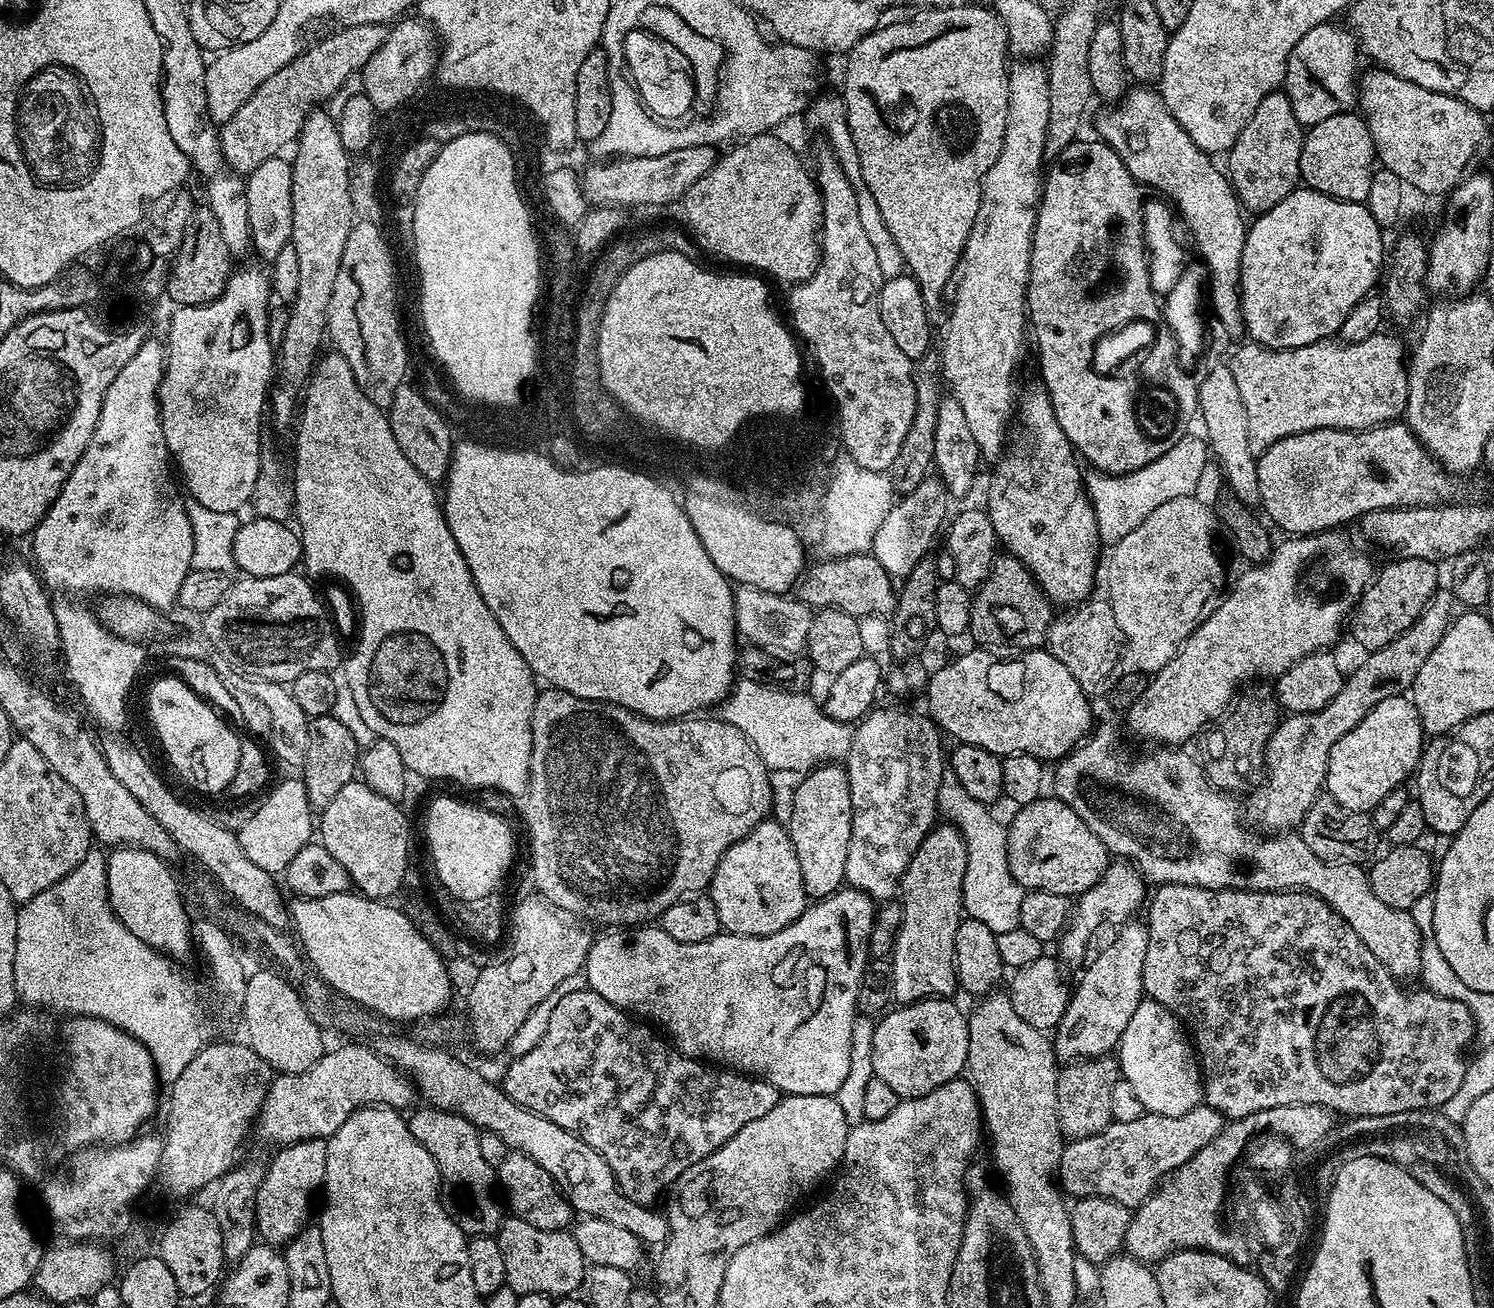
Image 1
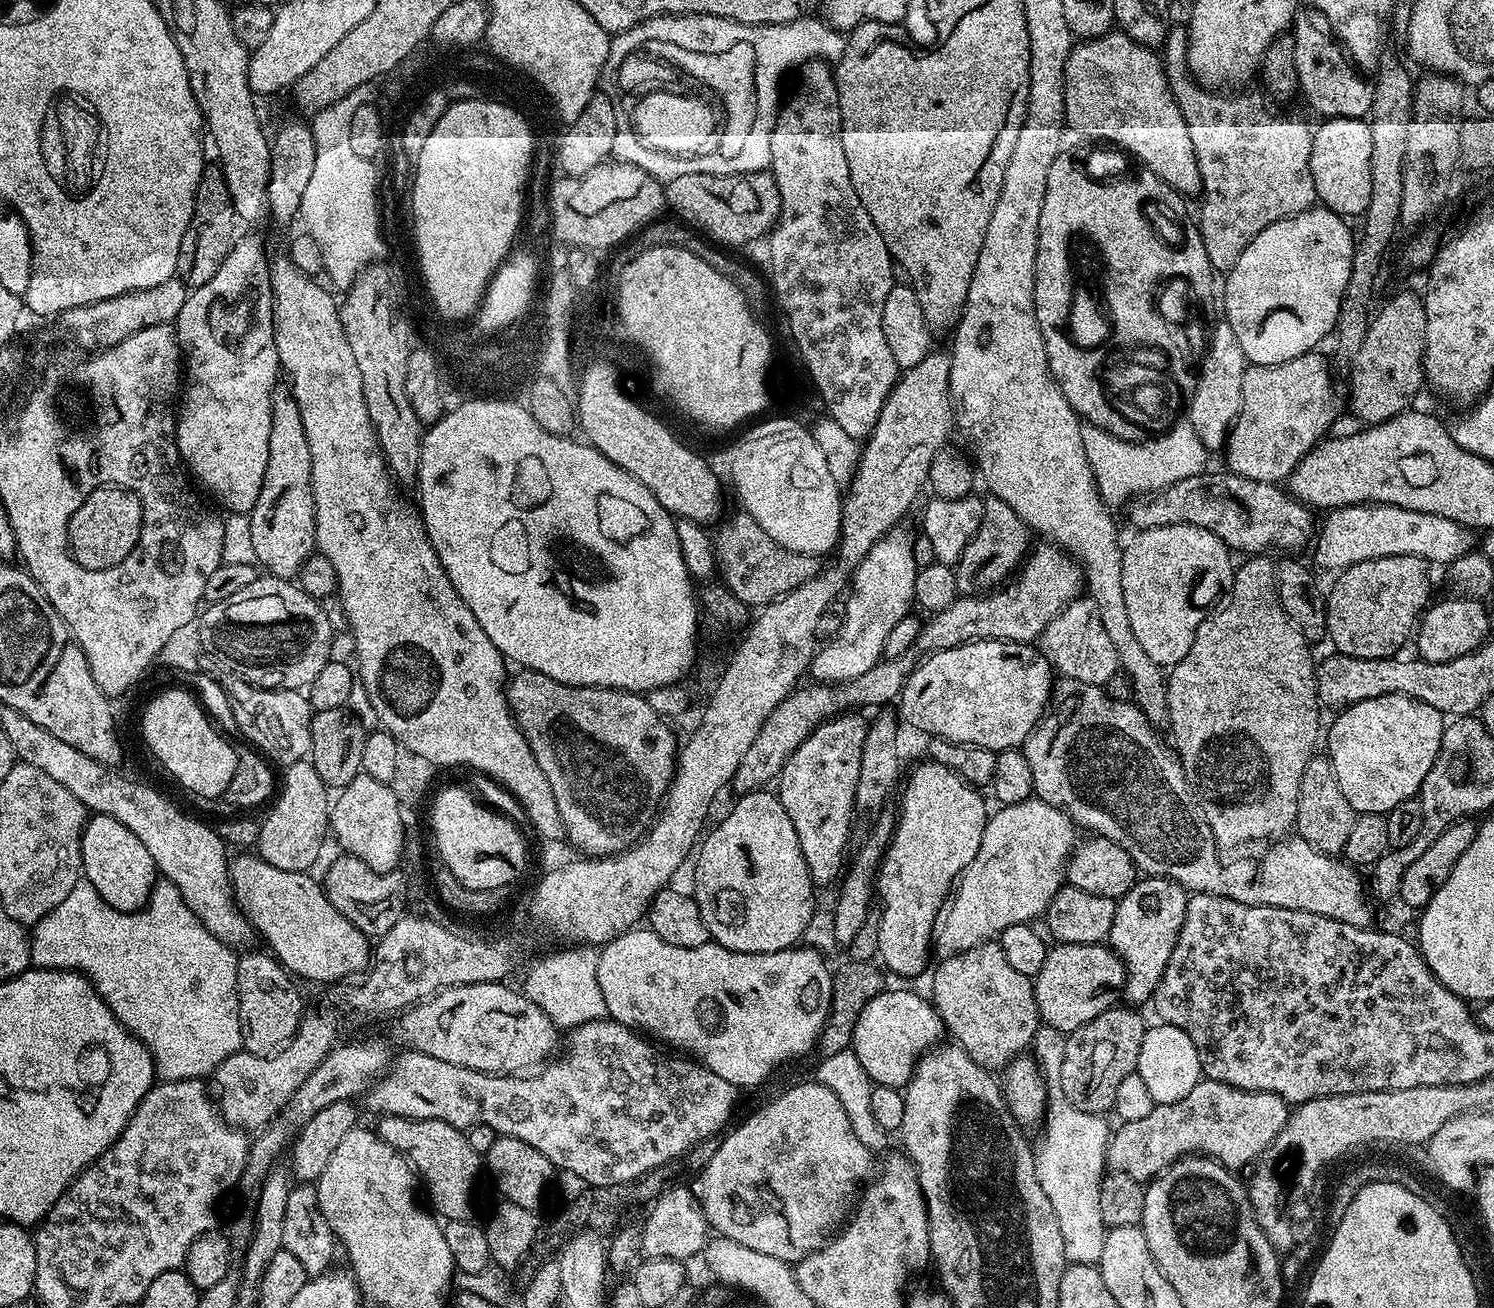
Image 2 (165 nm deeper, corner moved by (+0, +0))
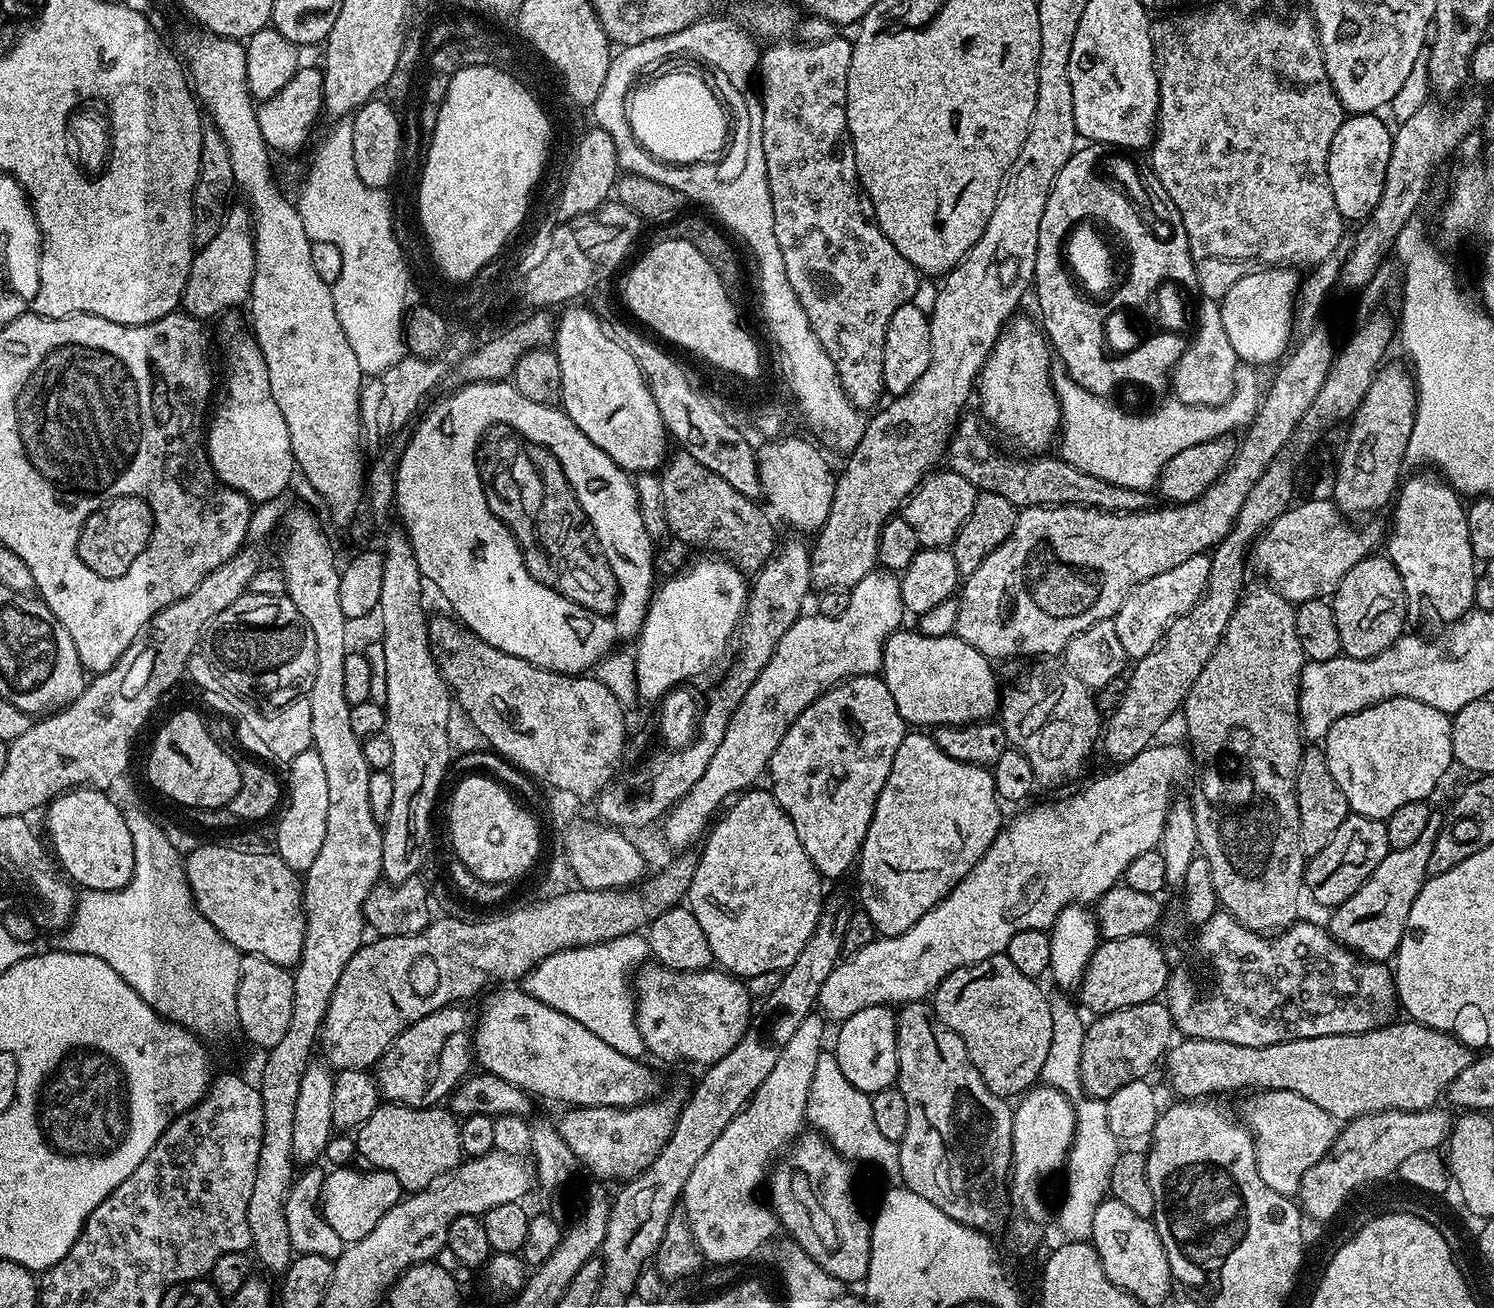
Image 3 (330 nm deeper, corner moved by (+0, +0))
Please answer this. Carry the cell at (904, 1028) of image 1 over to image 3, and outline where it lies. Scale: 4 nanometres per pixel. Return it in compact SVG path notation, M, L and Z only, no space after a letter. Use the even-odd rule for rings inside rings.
M887 1004L866 1006L858 1014L839 1021L834 1051L842 1074L846 1074L850 1086L866 1093L886 1090L897 1083L900 1074L898 1042L896 1041L897 1013Z

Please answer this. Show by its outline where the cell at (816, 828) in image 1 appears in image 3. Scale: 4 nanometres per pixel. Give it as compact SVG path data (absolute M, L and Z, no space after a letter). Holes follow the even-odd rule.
M873 674L871 676L852 676L849 680L843 680L841 684L835 684L830 691L824 692L810 706L806 706L806 710L802 710L802 714L798 714L796 721L786 730L782 742L778 742L778 750L774 750L768 763L767 775L772 776L770 791L782 806L784 813L790 818L790 822L794 822L794 830L798 830L798 838L802 842L806 854L810 854L810 862L814 862L821 877L840 876L843 872L850 871L851 868L853 871L860 855L860 847L866 838L866 830L872 821L878 794L882 794L882 786L890 774L890 766L894 766L894 754L898 754L898 746L902 746L902 738L905 735L904 719L902 714L898 714L898 706L894 706L894 698L890 698L890 690L886 686L886 682L879 675Z

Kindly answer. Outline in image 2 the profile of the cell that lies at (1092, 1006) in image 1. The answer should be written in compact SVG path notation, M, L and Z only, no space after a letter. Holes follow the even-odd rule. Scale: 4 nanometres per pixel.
M1144 876L1116 901L1114 926L1110 926L1107 943L1124 964L1122 996L1129 1005L1141 1006L1155 997L1158 982L1162 982L1162 974L1170 962L1170 954L1174 954L1186 918L1188 898L1189 893L1181 884L1164 876Z

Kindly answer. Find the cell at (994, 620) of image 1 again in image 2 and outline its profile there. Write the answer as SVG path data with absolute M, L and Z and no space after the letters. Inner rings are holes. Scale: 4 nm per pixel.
M988 494L983 497L982 522L978 522L978 534L970 538L962 558L954 565L956 570L956 591L961 596L982 596L1003 585L1021 567L1030 551L1027 524L1006 506L1002 498Z

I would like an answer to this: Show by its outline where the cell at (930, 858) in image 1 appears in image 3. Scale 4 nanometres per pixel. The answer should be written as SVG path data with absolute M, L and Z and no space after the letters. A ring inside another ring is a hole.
M912 730L902 738L902 746L898 746L898 754L894 754L894 766L890 766L882 794L878 794L858 857L859 907L870 914L870 922L874 922L880 936L897 936L910 930L926 910L946 898L950 890L970 874L1000 832L1000 807L989 769L950 758L950 754L938 750L927 731Z

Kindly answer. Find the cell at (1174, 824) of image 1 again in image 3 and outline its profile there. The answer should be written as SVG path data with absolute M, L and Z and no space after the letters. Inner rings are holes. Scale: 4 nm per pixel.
M1044 658L1033 664L1036 665L1029 670L1024 685L1014 689L1005 700L1003 697L998 708L998 720L1004 725L1009 745L1030 758L1030 767L1034 769L1037 785L1041 789L1052 788L1055 784L1064 784L1067 780L1074 779L1083 770L1084 763L1092 756L1092 743L1101 739L1102 714L1096 708L1093 689L1078 682L1063 659Z

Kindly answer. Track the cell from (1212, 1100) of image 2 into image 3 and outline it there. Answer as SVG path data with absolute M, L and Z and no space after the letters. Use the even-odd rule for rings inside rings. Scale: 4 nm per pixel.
M1274 1088L1249 1096L1252 1097L1244 1104L1242 1120L1252 1133L1258 1174L1279 1196L1295 1197L1306 1170L1331 1152L1338 1135L1338 1122L1326 1114L1322 1106L1314 1106L1310 1098L1302 1098L1302 1094L1294 1094L1291 1090Z

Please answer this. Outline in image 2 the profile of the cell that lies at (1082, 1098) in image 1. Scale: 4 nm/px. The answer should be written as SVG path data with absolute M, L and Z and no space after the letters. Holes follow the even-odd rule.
M1117 1006L1098 1014L1086 1026L1067 1033L1062 1054L1062 1074L1060 1089L1078 1110L1086 1110L1099 1116L1113 1111L1114 1094L1118 1094L1118 1085L1122 1078L1133 1075L1138 1062L1138 1046L1142 1038L1146 1021L1132 1006Z

